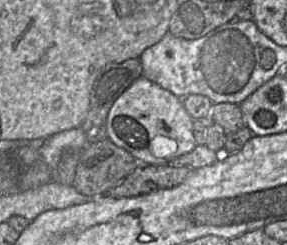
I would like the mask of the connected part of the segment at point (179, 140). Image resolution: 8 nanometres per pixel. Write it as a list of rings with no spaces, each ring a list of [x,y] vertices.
[[[141,76],[117,98],[109,110],[107,138],[130,152],[140,164],[167,165],[196,148],[193,120],[182,98]]]

